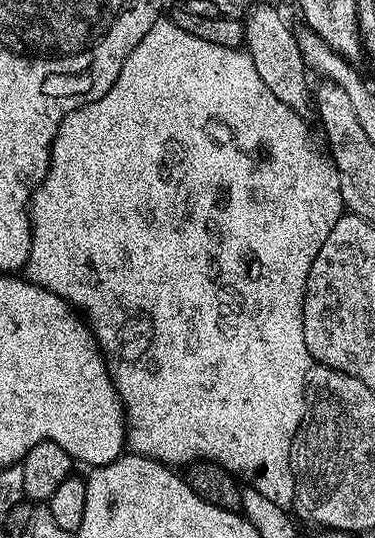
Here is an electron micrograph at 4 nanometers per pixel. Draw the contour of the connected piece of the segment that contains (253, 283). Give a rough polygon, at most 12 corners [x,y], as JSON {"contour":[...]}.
{"contour":[[159,18],[68,113],[31,283],[133,454],[287,509],[338,169]]}

